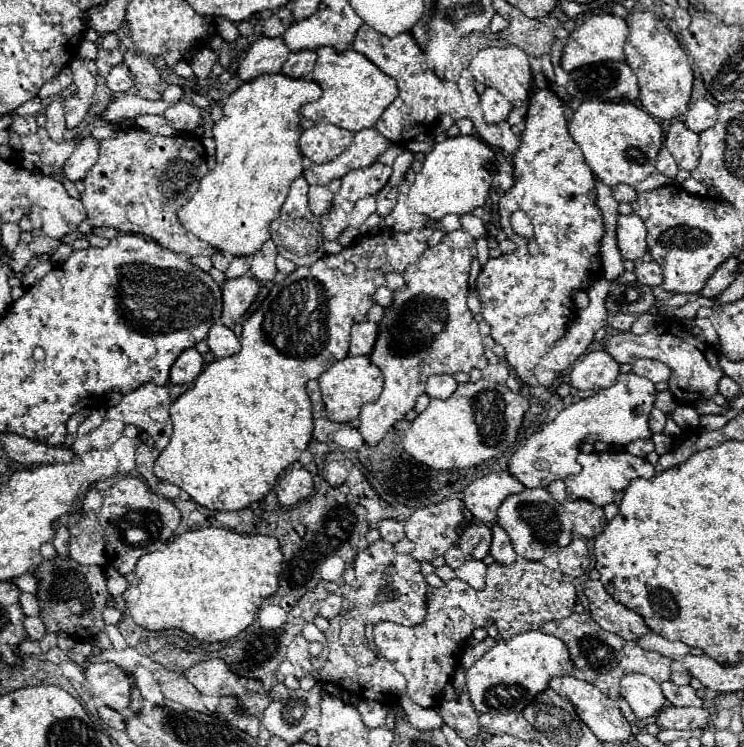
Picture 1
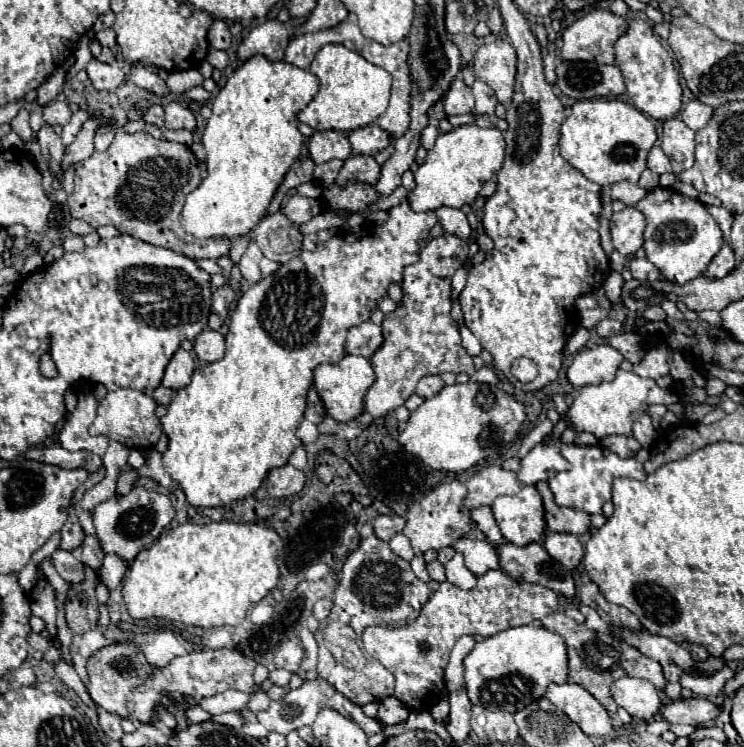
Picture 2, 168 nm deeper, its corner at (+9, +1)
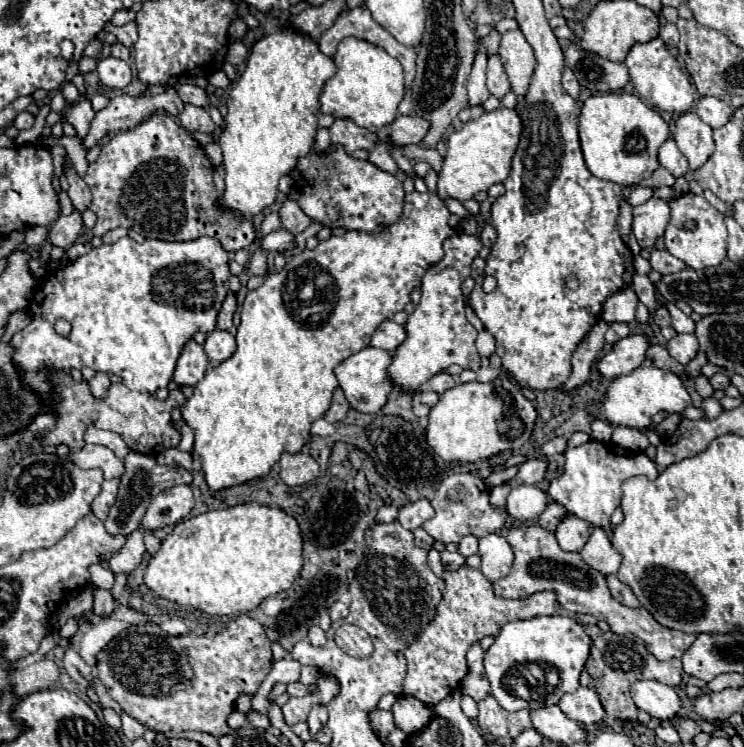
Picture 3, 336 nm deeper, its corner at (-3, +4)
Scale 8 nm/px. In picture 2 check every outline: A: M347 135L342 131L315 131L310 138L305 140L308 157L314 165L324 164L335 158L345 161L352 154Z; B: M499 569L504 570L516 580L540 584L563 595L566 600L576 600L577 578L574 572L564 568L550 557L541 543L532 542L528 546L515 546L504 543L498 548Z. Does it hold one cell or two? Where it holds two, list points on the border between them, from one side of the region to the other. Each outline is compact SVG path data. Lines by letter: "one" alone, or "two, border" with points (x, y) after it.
A: one
B: one

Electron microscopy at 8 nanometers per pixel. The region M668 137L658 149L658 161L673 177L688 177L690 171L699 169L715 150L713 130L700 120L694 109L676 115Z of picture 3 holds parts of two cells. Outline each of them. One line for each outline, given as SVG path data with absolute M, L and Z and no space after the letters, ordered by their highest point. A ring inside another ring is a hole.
M694 109L676 115L676 127L672 125L671 137L678 150L686 157L689 170L699 169L710 159L715 150L713 130L700 120Z
M668 137L659 147L658 161L660 166L668 169L675 178L688 177L690 173L688 161L678 150L673 137Z

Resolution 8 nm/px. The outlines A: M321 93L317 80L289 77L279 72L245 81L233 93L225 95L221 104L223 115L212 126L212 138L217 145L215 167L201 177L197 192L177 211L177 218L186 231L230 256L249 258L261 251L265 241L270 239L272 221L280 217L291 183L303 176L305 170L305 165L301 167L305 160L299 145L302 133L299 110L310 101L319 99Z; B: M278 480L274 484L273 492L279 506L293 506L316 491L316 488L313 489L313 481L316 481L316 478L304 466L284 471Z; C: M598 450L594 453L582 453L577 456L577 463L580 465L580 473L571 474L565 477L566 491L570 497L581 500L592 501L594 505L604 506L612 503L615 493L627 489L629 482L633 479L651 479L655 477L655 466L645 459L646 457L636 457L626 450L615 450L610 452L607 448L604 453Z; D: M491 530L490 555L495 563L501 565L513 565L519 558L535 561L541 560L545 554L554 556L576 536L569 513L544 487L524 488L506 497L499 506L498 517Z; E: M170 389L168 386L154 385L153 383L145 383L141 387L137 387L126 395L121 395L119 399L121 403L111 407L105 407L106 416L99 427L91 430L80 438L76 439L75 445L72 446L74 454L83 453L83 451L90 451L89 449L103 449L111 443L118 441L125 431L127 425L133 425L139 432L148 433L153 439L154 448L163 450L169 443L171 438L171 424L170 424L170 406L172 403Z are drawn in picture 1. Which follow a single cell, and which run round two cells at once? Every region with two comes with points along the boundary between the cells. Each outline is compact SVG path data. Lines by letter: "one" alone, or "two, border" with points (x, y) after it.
A: one
B: one
C: one
D: two, border (494, 523), (506, 532), (514, 551), (519, 557)
E: one

